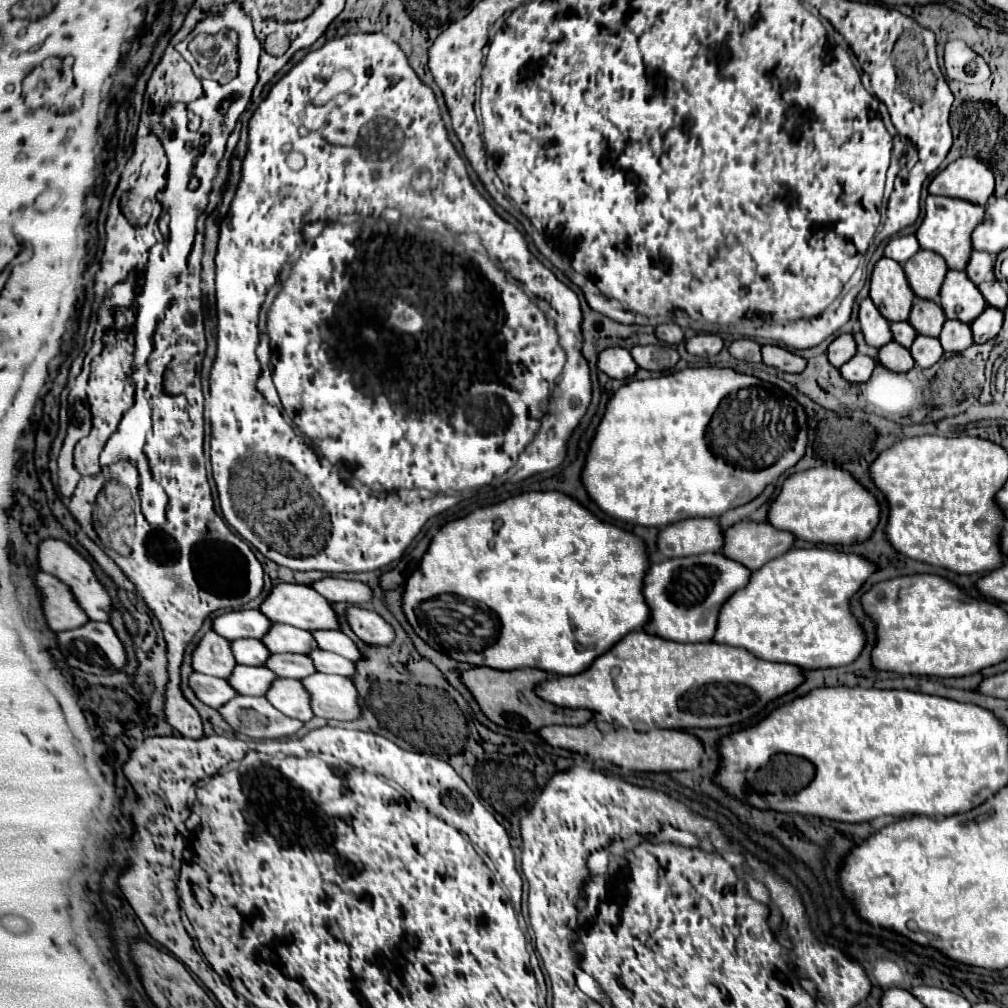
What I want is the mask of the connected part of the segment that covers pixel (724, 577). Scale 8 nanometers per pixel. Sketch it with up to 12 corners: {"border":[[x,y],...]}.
{"border":[[723,553],[649,567],[645,631],[711,641],[751,571]]}

